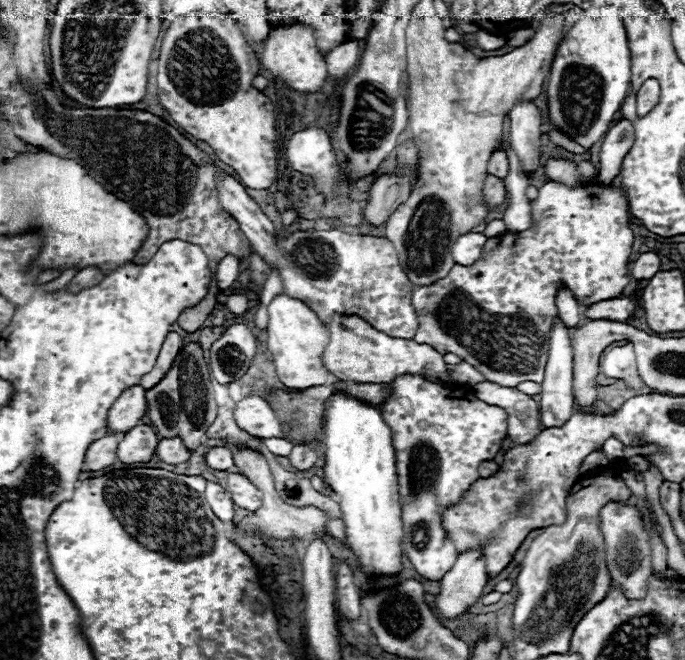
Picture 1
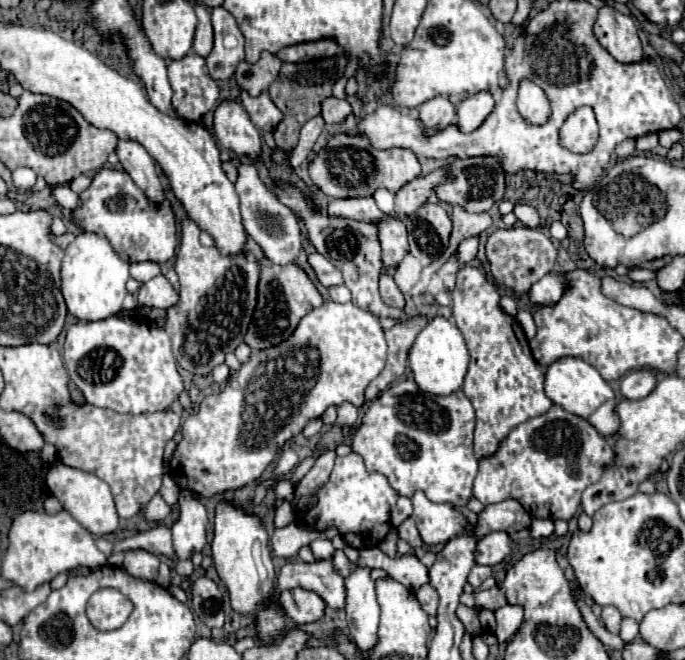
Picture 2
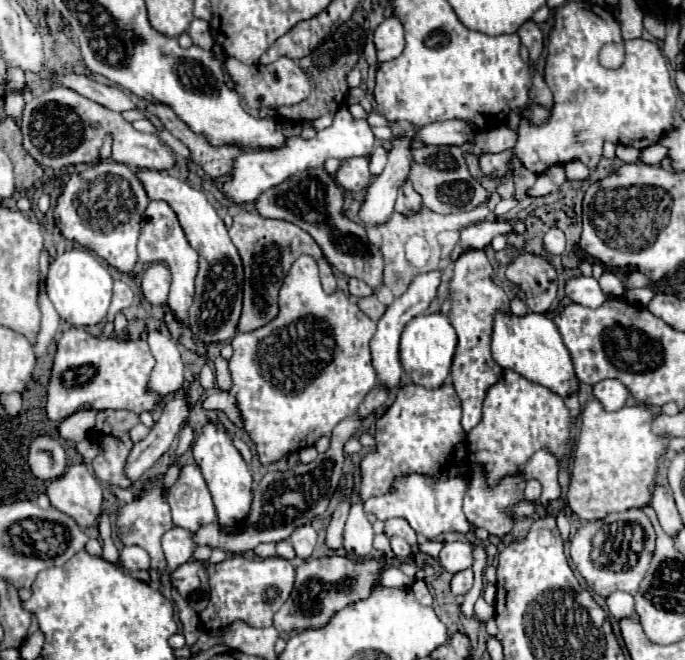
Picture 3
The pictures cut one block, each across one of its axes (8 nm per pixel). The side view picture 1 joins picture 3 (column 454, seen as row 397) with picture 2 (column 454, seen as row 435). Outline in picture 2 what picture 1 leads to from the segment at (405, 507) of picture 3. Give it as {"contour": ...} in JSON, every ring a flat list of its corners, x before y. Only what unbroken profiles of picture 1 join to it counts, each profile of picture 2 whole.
{"contour":[[424,492,412,496,414,522,422,540,430,546,446,544,452,538,458,538,470,530,470,520,450,504,430,502]]}

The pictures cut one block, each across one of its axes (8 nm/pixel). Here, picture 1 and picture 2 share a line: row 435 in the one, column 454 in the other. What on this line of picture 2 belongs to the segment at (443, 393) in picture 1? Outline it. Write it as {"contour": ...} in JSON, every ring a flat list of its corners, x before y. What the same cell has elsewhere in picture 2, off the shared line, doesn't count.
{"contour":[[406,378,406,380,402,380,402,382,394,384,394,386,390,386,388,390,384,390,384,392,370,404,370,408,368,408,368,412,364,414,362,424,360,424,360,428,358,428,356,436,354,436,354,440,352,440,352,450,364,458,364,464,366,464,366,470,368,470,368,472,380,472,380,474,384,474,384,476,388,478,390,486,398,492,398,496,408,496,408,498,410,498,416,490,422,490,422,492,428,496,428,500,432,500,432,502,448,502,448,504,452,504,452,506,466,506,466,504,470,502,470,498,472,498,472,482,474,482,476,472,478,472,478,460,476,460,474,450,472,450,472,432,474,432,474,408,472,408,472,402,464,396,462,390,452,392,450,396,436,396,436,394,422,392,422,390,418,388,418,384,416,384,412,378]]}

